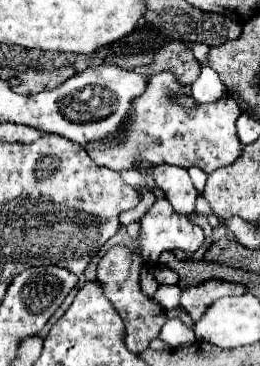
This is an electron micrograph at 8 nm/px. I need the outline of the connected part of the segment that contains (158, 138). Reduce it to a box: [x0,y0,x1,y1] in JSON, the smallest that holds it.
[85,73,241,173]

